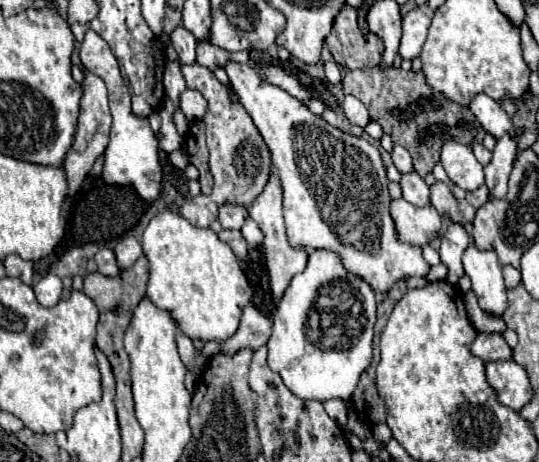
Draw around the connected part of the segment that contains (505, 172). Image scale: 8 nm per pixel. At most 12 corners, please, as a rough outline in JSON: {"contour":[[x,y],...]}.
{"contour":[[517,139],[497,141],[485,167],[491,199],[503,199],[517,155]]}

